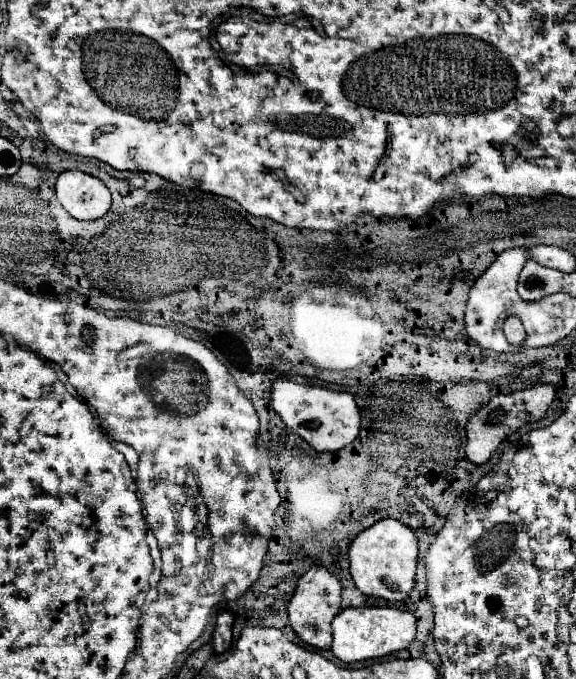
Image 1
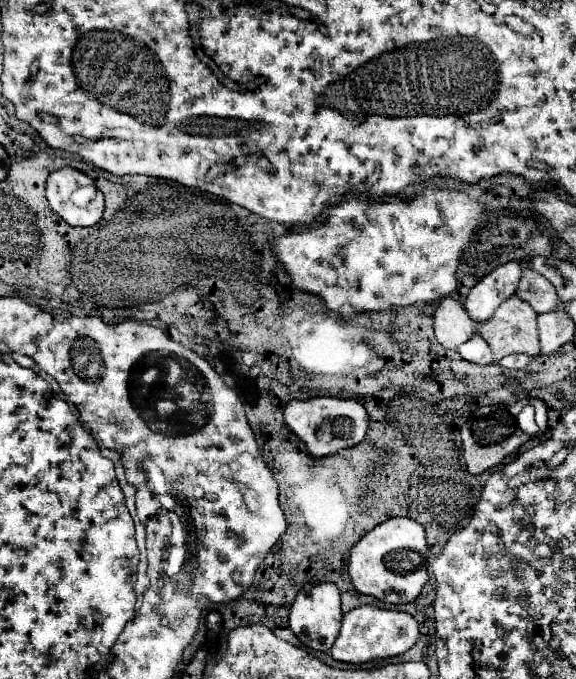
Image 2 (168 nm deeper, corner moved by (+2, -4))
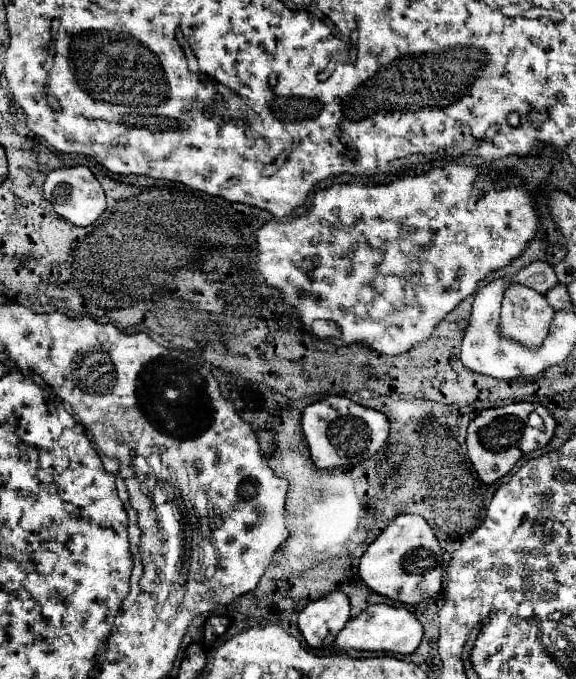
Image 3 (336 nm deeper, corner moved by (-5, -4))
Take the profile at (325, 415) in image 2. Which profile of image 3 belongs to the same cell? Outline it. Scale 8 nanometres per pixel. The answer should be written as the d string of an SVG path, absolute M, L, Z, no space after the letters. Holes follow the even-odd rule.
M335 395L307 405L301 417L301 425L317 469L339 469L371 459L387 445L389 437L389 419L383 413L361 407L347 397Z

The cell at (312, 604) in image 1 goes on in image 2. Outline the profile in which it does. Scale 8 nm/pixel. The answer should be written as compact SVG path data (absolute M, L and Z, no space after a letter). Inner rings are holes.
M308 583L298 591L290 609L290 629L306 647L316 651L330 651L340 633L340 625L340 591L334 583Z

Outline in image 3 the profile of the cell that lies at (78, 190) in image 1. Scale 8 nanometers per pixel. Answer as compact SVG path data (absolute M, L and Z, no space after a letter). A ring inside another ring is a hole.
M65 167L51 171L43 185L43 197L53 205L53 211L61 219L79 227L91 225L105 211L103 187L87 167Z

